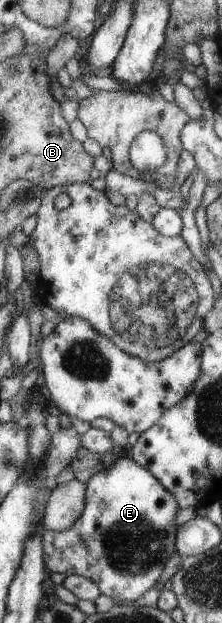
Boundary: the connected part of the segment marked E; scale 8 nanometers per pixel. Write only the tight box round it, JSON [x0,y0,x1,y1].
[40,454,178,603]

